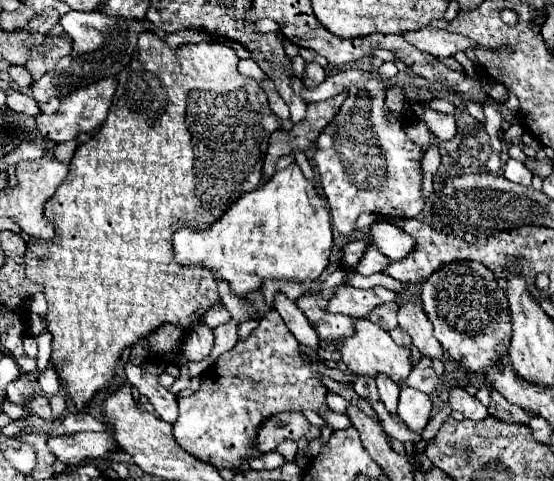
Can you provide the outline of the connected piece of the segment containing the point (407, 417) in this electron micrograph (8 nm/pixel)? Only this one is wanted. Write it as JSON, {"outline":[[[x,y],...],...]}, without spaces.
{"outline":[[[402,387],[400,391],[400,403],[398,403],[398,417],[414,431],[422,433],[426,423],[430,421],[432,413],[432,401],[428,395],[424,395],[418,389]]]}

